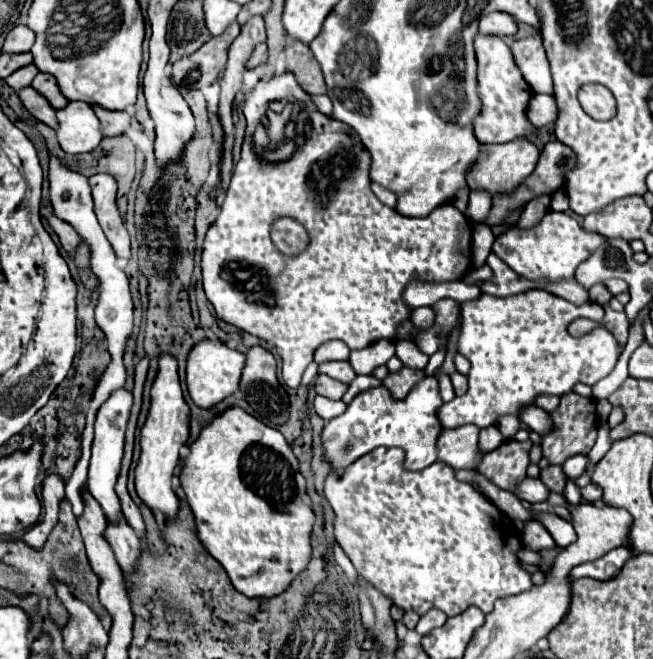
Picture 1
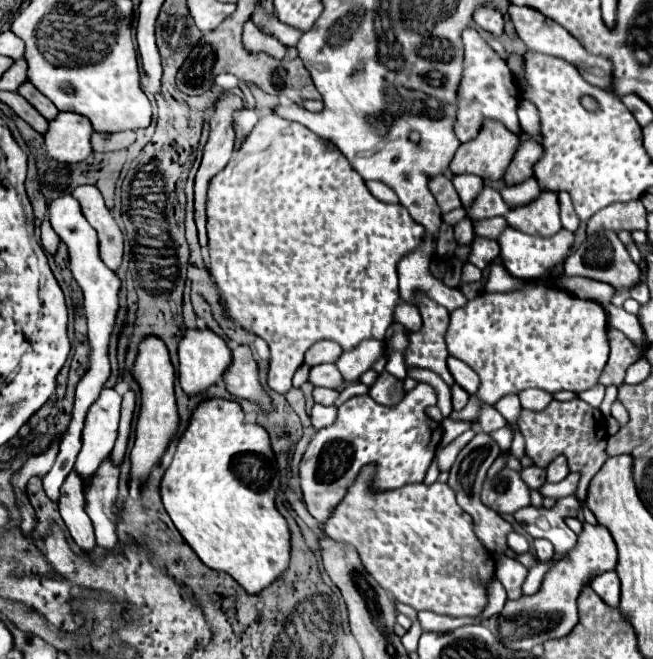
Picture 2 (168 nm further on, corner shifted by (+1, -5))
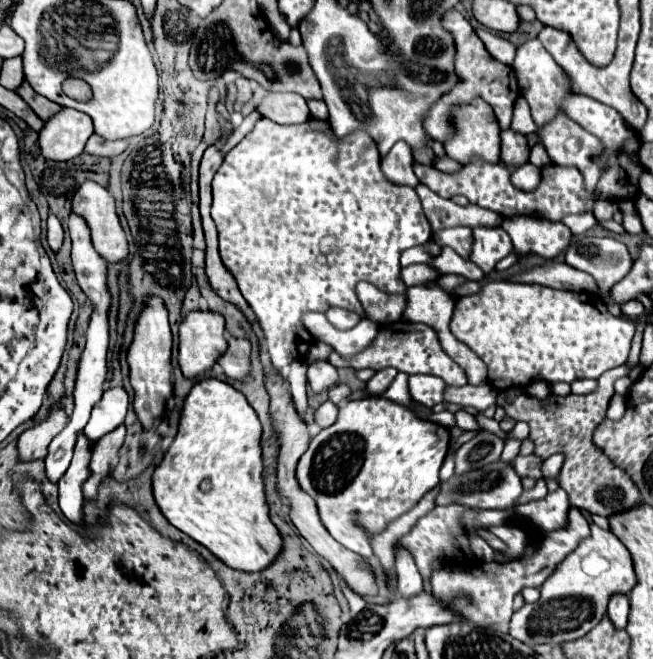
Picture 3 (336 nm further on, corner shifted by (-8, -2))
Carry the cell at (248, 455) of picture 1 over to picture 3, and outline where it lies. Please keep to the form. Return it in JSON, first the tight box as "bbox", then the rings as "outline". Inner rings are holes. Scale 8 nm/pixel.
{"bbox":[152,379,282,573],"outline":[[[202,379],[190,389],[180,413],[178,435],[152,475],[152,493],[162,515],[176,529],[210,549],[228,567],[250,573],[266,569],[282,549],[282,537],[268,517],[268,503],[262,491],[260,435],[262,427],[256,411],[240,391],[218,379]]]}

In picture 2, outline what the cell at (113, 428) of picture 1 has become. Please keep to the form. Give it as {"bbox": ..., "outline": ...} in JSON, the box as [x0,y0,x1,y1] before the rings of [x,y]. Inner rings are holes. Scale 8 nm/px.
{"bbox":[75,388,121,486],"outline":[[[105,388],[97,402],[89,408],[83,428],[83,448],[75,462],[75,470],[81,474],[85,486],[89,486],[89,478],[97,474],[97,466],[111,456],[117,440],[119,414],[121,396],[113,388]]]}

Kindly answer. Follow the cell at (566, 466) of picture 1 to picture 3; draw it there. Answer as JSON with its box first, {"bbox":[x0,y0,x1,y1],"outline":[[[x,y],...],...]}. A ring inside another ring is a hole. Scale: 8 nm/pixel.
{"bbox":[542,455,564,477],"outline":[[[552,455],[552,457],[544,459],[544,463],[542,463],[542,475],[544,477],[558,477],[558,473],[562,469],[562,463],[564,463],[562,455]]]}

